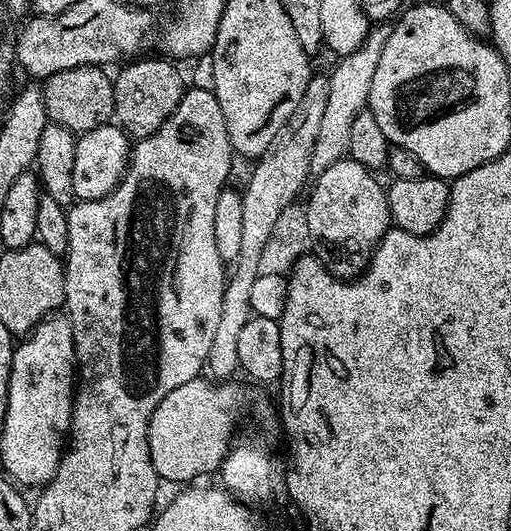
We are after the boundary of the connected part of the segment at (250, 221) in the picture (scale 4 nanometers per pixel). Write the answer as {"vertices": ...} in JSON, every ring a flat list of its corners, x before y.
{"vertices":[[312,75,310,84,306,86,298,112,287,122,274,138,270,148,254,163,254,170,246,188,243,188,243,215,241,249,234,263,233,276,227,278,226,288,222,296,221,321,213,336,212,347,207,357,208,373,217,380,230,379,238,371,237,360,238,334,251,317,249,295,253,292,253,283,259,270,260,257,273,230,273,225,285,208,294,203,297,194,311,174,313,146,320,132,322,113,325,112,325,101,329,92,326,75]]}

